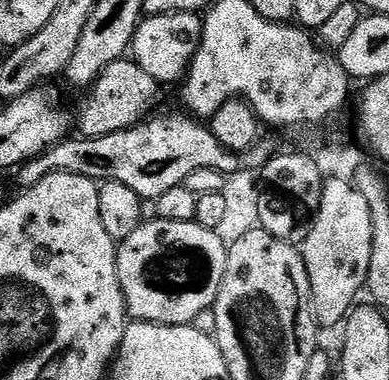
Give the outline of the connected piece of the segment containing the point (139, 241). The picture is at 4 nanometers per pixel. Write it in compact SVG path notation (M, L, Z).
M149 221L140 224L129 238L125 238L117 248L117 274L121 290L125 294L127 314L132 321L145 324L194 325L197 314L206 308L214 308L215 299L221 290L221 282L227 269L228 241L219 237L214 228L206 228L189 222Z

